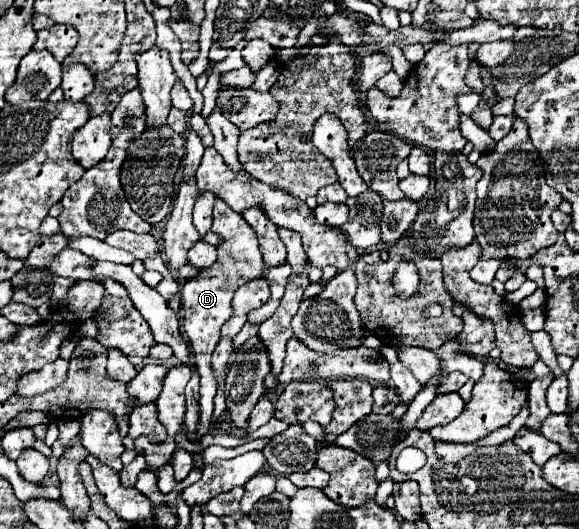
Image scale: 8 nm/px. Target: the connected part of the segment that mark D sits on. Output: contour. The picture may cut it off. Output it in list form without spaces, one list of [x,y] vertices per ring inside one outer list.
[[[221,199],[215,201],[211,231],[223,239],[223,243],[217,245],[217,251],[219,251],[217,263],[211,265],[209,269],[203,269],[195,279],[189,279],[183,283],[183,287],[181,287],[181,309],[179,309],[179,313],[183,311],[183,329],[185,329],[185,335],[189,337],[189,345],[191,345],[191,351],[195,355],[195,365],[201,373],[201,387],[199,387],[201,417],[197,423],[197,433],[195,433],[197,437],[203,437],[211,429],[213,397],[217,393],[215,377],[211,373],[211,353],[217,347],[217,341],[221,339],[221,333],[219,333],[221,325],[233,315],[233,305],[231,305],[233,293],[243,283],[247,283],[251,279],[259,279],[265,273],[265,279],[271,287],[271,297],[267,301],[267,317],[265,317],[265,319],[269,319],[275,313],[275,309],[283,297],[287,277],[291,275],[291,267],[287,261],[281,265],[275,265],[275,269],[265,269],[265,261],[261,257],[261,249],[257,243],[257,233],[253,233],[253,227],[241,217],[241,213],[235,213]]]

